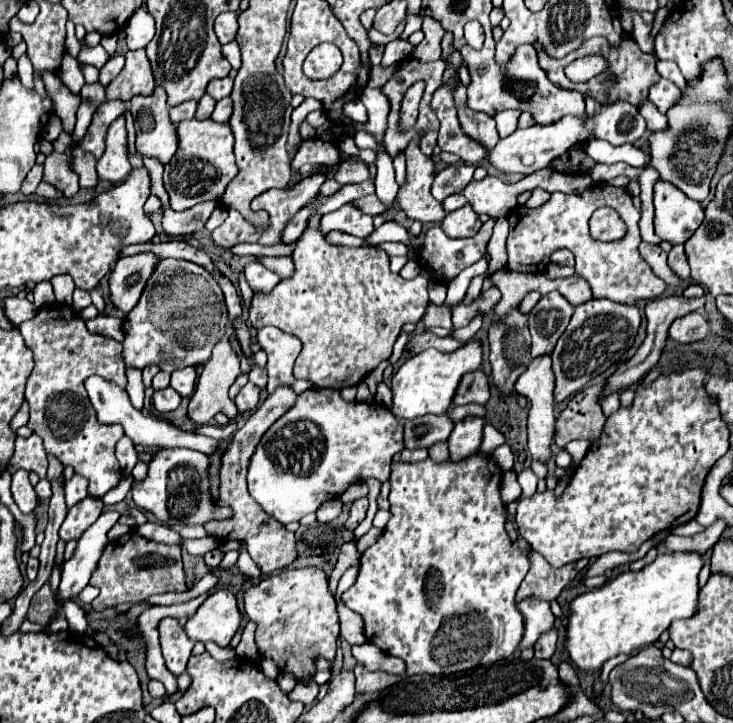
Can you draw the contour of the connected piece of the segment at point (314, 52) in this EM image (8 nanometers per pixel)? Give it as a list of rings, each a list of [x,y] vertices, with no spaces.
[[[319,45],[311,49],[303,63],[303,73],[309,79],[327,79],[341,67],[341,53],[335,45]]]

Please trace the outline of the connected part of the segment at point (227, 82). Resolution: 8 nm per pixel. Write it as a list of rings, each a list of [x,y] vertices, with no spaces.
[[[223,77],[223,79],[211,79],[211,83],[207,85],[207,93],[213,97],[213,99],[223,99],[231,93],[233,89],[233,79],[231,77]]]

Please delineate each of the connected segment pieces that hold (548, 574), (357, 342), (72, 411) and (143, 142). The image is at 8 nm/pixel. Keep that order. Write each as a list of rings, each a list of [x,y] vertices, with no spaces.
[[[523,549],[523,555],[529,557],[531,569],[517,591],[517,603],[529,597],[543,601],[557,599],[557,595],[577,577],[577,573],[581,573],[589,565],[589,559],[579,559],[575,563],[567,563],[567,567],[555,569],[535,551]]]
[[[313,215],[309,219],[307,229],[303,231],[291,255],[295,263],[295,275],[281,279],[281,283],[269,295],[255,295],[249,309],[249,321],[257,329],[263,325],[273,325],[301,339],[303,351],[295,361],[295,379],[307,379],[315,387],[343,389],[363,381],[381,361],[389,357],[389,347],[393,347],[404,324],[417,324],[421,320],[429,301],[427,279],[419,275],[417,279],[409,281],[397,273],[391,273],[387,253],[383,249],[353,249],[327,243],[325,235],[317,229],[319,217],[321,215]]]
[[[53,303],[53,305],[41,307],[33,319],[19,325],[19,331],[25,339],[25,345],[35,355],[35,369],[33,369],[31,377],[27,379],[27,391],[25,391],[25,399],[31,409],[29,411],[31,417],[29,417],[27,427],[43,439],[45,451],[49,455],[57,457],[63,467],[71,465],[77,475],[83,475],[89,481],[89,495],[91,497],[103,497],[121,479],[121,467],[115,457],[115,445],[123,437],[123,427],[103,425],[95,419],[95,409],[91,407],[91,401],[87,399],[87,391],[83,387],[83,381],[89,375],[99,375],[107,381],[113,381],[119,387],[125,387],[127,379],[125,379],[125,363],[121,357],[121,343],[111,337],[91,333],[87,329],[85,321],[69,305],[63,305],[63,303]]]
[[[161,87],[149,97],[133,97],[129,109],[137,129],[137,151],[143,157],[155,157],[163,165],[169,163],[177,151],[177,133],[175,125],[169,121],[167,113],[167,95]]]

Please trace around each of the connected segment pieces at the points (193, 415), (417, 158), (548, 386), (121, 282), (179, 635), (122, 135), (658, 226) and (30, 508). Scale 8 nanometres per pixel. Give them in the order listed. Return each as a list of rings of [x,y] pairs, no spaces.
[[[223,337],[215,349],[213,349],[213,355],[211,359],[205,363],[203,367],[203,373],[199,375],[199,381],[197,381],[197,387],[195,387],[195,393],[191,395],[191,401],[189,401],[189,413],[187,417],[195,423],[195,425],[207,425],[215,413],[225,413],[229,419],[233,419],[237,415],[237,407],[235,403],[227,397],[227,391],[229,387],[233,385],[233,381],[237,379],[237,375],[241,373],[239,369],[239,357],[235,355],[235,351],[231,349],[229,345],[229,339]]]
[[[413,139],[405,151],[407,185],[399,189],[395,205],[399,205],[409,217],[421,223],[439,223],[445,217],[441,203],[431,195],[433,161],[423,155],[417,139]]]
[[[541,355],[539,359],[533,359],[527,367],[527,371],[517,379],[515,389],[517,393],[525,395],[531,401],[529,407],[529,423],[527,423],[527,433],[529,433],[529,451],[533,455],[533,461],[543,461],[547,463],[551,459],[551,441],[553,441],[553,425],[555,425],[555,399],[553,399],[553,385],[555,385],[555,375],[551,369],[551,357]]]
[[[139,253],[133,257],[121,257],[109,275],[109,291],[111,303],[129,313],[141,297],[141,291],[153,273],[157,257],[153,253]]]
[[[163,619],[159,623],[159,639],[161,639],[161,651],[165,657],[165,665],[173,675],[181,675],[187,667],[193,641],[187,637],[183,627],[177,619]]]
[[[125,115],[117,117],[115,123],[107,129],[105,153],[97,161],[97,175],[103,181],[117,183],[125,179],[131,171],[127,161],[127,131],[125,131]]]
[[[655,183],[655,233],[671,245],[685,243],[703,221],[701,203],[687,199],[673,183]]]
[[[17,469],[13,473],[11,493],[13,493],[13,499],[15,499],[17,507],[23,513],[33,513],[35,511],[35,507],[37,507],[37,495],[33,491],[33,485],[29,483],[29,477],[27,477],[25,469]]]

